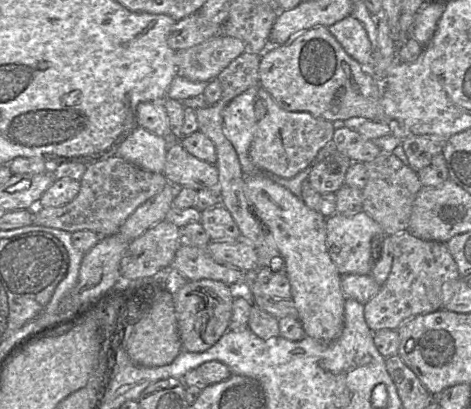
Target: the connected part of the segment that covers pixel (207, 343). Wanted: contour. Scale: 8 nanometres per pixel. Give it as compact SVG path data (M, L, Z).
M188 281L172 294L182 349L197 353L209 349L227 331L232 315L235 290L219 281Z

